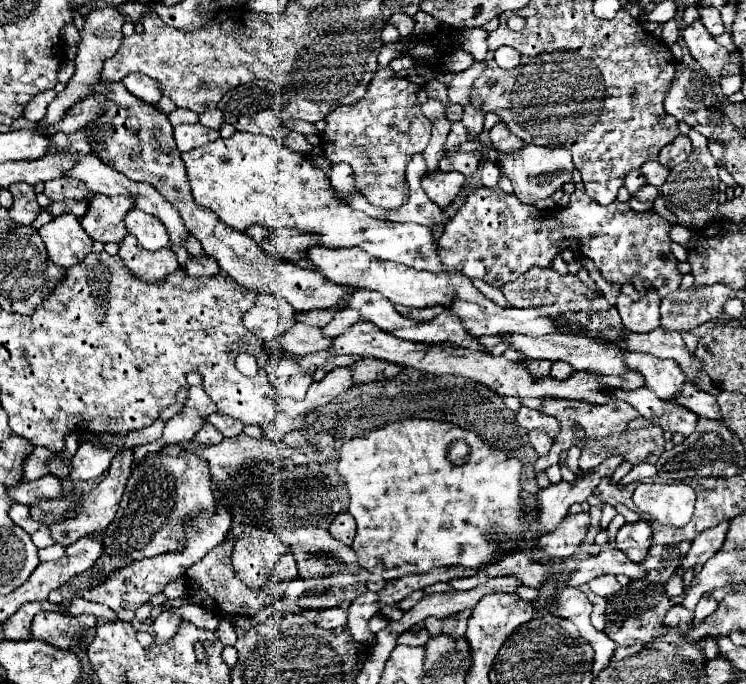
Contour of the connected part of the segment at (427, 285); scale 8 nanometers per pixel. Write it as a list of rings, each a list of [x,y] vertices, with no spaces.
[[[314,246],[314,248],[306,250],[306,260],[326,280],[330,280],[334,284],[342,284],[342,286],[366,288],[366,290],[380,292],[392,304],[414,306],[414,308],[436,306],[436,304],[448,306],[454,296],[454,292],[452,292],[452,288],[448,288],[448,280],[444,280],[444,276],[436,276],[432,272],[416,272],[414,268],[404,268],[404,264],[396,264],[390,260],[376,260],[374,256],[368,256],[368,252],[364,252],[360,248],[330,250],[324,246]]]

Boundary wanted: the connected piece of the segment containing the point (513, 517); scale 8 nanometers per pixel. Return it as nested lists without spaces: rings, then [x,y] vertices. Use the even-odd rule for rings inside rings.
[[[410,418],[410,420],[402,420],[402,422],[392,422],[386,424],[382,428],[372,430],[368,436],[364,438],[352,438],[348,442],[342,444],[340,448],[340,458],[338,458],[338,474],[344,480],[348,494],[350,494],[350,504],[348,504],[348,514],[354,516],[358,530],[356,530],[356,538],[352,542],[352,550],[358,554],[358,566],[372,572],[372,574],[380,574],[384,580],[390,578],[400,578],[400,576],[408,576],[408,574],[422,574],[428,572],[430,568],[438,568],[438,566],[452,566],[452,564],[462,564],[468,568],[478,568],[480,564],[494,560],[498,556],[502,556],[504,552],[512,552],[516,550],[516,542],[528,538],[528,524],[522,522],[522,504],[520,504],[520,492],[522,492],[522,484],[520,484],[520,474],[522,474],[522,464],[516,458],[506,456],[506,452],[492,448],[490,444],[486,444],[480,436],[476,436],[470,430],[464,430],[460,426],[454,426],[450,422],[436,422],[436,420],[420,420],[420,418]],[[454,446],[466,446],[466,452],[454,452]]]

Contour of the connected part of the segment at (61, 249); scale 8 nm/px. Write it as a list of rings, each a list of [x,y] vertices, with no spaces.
[[[60,214],[52,218],[52,222],[42,226],[38,232],[46,244],[50,260],[62,268],[82,262],[84,256],[92,252],[94,240],[72,214]]]

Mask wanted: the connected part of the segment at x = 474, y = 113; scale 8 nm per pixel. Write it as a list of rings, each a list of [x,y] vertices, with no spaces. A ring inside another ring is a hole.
[[[472,104],[464,106],[462,124],[466,126],[466,130],[468,130],[470,136],[478,136],[482,132],[482,126],[484,126],[484,112],[478,110],[478,108],[474,108]]]

